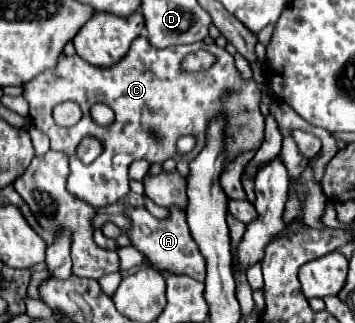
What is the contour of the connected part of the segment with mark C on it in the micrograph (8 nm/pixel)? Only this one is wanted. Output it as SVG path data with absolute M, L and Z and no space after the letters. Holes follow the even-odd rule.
M139 36L133 40L129 52L119 60L115 62L113 66L107 66L107 68L99 68L99 66L93 66L89 62L85 62L81 56L65 56L61 54L55 68L49 68L45 72L41 72L39 76L35 76L33 80L25 82L23 84L23 98L29 102L29 116L33 118L35 122L35 128L41 130L43 134L49 136L51 140L51 150L57 150L57 152L63 152L67 158L69 158L69 176L67 176L67 190L69 194L73 194L75 198L79 198L81 202L93 206L93 208L101 208L101 206L107 206L107 204L113 204L117 200L121 200L123 196L127 196L127 168L133 160L141 160L145 158L147 162L165 162L167 158L175 158L177 162L179 160L185 160L185 162L191 162L191 158L203 150L203 142L205 142L205 128L207 128L207 118L211 118L211 114L215 114L215 106L227 106L227 110L231 110L231 122L235 122L235 138L231 138L231 146L227 146L227 150L231 150L229 158L227 158L227 164L241 152L241 150L251 150L251 148L257 148L261 142L263 142L263 126L265 126L265 118L263 114L259 112L259 100L261 100L261 86L255 82L255 80L241 80L239 78L239 72L235 70L235 64L233 64L233 56L225 50L225 48L219 48L215 44L205 44L205 42L195 42L195 44L187 44L187 46L169 46L169 48L153 48L145 36ZM195 50L207 50L211 52L217 60L213 62L211 68L207 70L201 70L201 72L187 72L181 68L181 62L187 54L195 52ZM59 102L77 102L81 112L83 112L83 118L71 126L71 128L61 128L55 124L53 120L53 108L59 104ZM93 104L107 104L113 112L115 112L115 122L111 126L99 126L93 122L89 110ZM151 106L153 106L153 128L159 130L159 134L163 134L163 146L159 146L159 142L155 142L155 138L151 138L151 124L149 124L149 118L151 118ZM85 136L93 136L101 142L103 146L103 152L105 156L99 156L93 164L83 164L79 158L77 158L77 148L75 144L79 144ZM181 136L193 136L197 140L195 148L187 154L179 154L177 152L177 140Z

